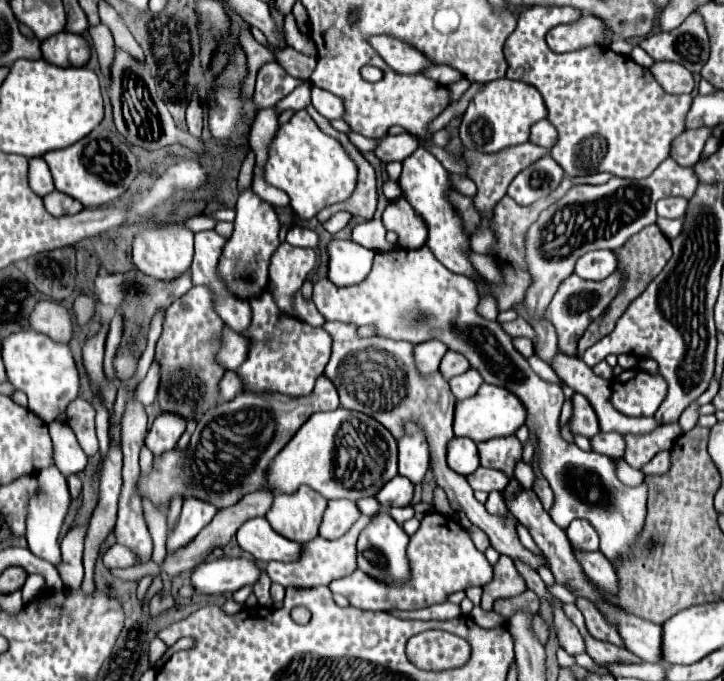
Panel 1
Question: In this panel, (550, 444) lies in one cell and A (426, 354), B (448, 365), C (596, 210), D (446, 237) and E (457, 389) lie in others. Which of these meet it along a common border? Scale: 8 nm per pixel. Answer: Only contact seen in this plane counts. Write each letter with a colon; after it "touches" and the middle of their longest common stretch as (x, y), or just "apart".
A: touches (435, 339)
B: touches (462, 354)
C: touches (540, 376)
D: touches (445, 265)
E: touches (478, 372)

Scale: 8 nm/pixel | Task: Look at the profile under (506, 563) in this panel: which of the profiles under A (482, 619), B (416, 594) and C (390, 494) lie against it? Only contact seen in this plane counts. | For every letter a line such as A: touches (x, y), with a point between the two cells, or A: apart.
A: touches (484, 609)
B: touches (491, 578)
C: apart

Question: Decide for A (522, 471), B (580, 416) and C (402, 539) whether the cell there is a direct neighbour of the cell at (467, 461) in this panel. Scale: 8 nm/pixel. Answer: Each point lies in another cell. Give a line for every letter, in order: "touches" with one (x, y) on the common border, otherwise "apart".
A: apart
B: apart
C: apart

